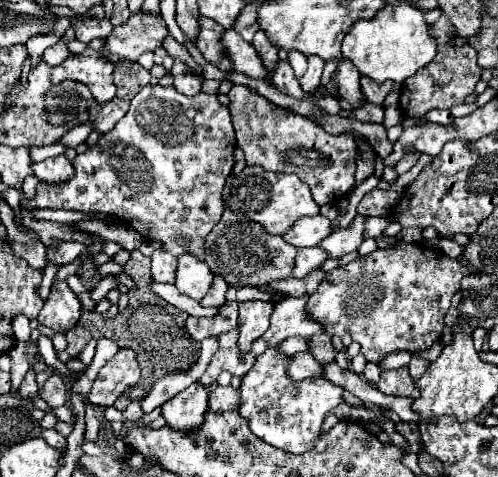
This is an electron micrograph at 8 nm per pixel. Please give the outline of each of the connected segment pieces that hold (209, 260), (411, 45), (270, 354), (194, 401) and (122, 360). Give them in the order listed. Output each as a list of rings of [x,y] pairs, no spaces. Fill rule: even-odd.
[[[224,210],[222,220],[218,226],[212,228],[210,236],[206,236],[206,256],[204,262],[208,268],[216,274],[222,276],[228,286],[266,286],[272,280],[282,280],[290,278],[294,270],[294,256],[296,248],[288,242],[282,240],[282,236],[272,236],[264,232],[260,224],[254,224],[246,220],[246,216],[232,214],[230,210]]]
[[[408,2],[386,6],[372,20],[358,20],[354,24],[342,42],[342,58],[350,60],[362,76],[372,78],[378,84],[386,80],[402,84],[436,56],[436,42],[428,34],[428,28],[424,14],[414,10]]]
[[[270,348],[256,358],[252,370],[242,378],[240,414],[248,420],[250,430],[264,442],[292,454],[302,454],[314,448],[324,416],[342,402],[342,388],[324,378],[290,382],[286,376],[288,362],[290,358],[282,356],[278,348]]]
[[[198,382],[188,386],[176,398],[162,406],[162,416],[170,428],[196,430],[204,422],[204,412],[208,406],[208,390]]]
[[[120,348],[114,358],[110,358],[92,382],[88,400],[94,406],[112,406],[120,394],[132,388],[140,380],[140,366],[132,350]]]

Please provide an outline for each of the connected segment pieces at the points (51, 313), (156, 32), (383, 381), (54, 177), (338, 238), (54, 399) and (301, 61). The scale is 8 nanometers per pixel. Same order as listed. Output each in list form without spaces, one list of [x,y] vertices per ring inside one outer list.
[[[58,282],[50,290],[50,298],[44,304],[42,312],[36,316],[36,320],[42,326],[66,334],[70,328],[74,328],[80,314],[82,314],[82,304],[76,298],[76,294],[68,288],[66,282]]]
[[[136,12],[126,24],[114,28],[106,40],[106,50],[134,62],[140,54],[160,48],[168,34],[170,30],[160,14]]]
[[[408,368],[398,370],[382,370],[378,390],[390,396],[406,396],[406,398],[418,398],[418,388],[414,386],[414,380],[408,374]]]
[[[64,154],[56,158],[46,158],[42,162],[34,162],[32,172],[38,180],[44,182],[66,182],[70,180],[70,176],[74,176],[74,168]]]
[[[356,216],[352,228],[348,230],[334,230],[326,240],[322,240],[322,250],[326,250],[328,258],[340,258],[344,254],[356,252],[356,248],[362,244],[362,232],[364,232],[364,216]]]
[[[52,374],[46,384],[38,390],[38,394],[42,396],[42,400],[46,400],[48,406],[56,408],[56,406],[64,406],[66,402],[66,394],[68,394],[68,386],[66,382],[58,376],[58,374]]]
[[[288,52],[288,62],[290,62],[296,78],[302,78],[302,74],[306,72],[306,56],[302,56],[300,52]]]

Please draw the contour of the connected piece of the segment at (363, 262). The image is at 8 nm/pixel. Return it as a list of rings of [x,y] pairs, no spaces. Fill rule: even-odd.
[[[398,242],[392,248],[376,250],[368,256],[362,256],[346,266],[338,266],[326,274],[318,290],[308,298],[306,316],[318,320],[324,326],[324,332],[332,336],[342,336],[348,332],[354,342],[362,346],[362,354],[370,362],[378,362],[380,358],[398,352],[398,350],[426,350],[442,336],[442,318],[450,308],[452,296],[460,288],[460,280],[470,274],[470,266],[454,260],[442,252],[432,248],[424,248],[422,244]]]

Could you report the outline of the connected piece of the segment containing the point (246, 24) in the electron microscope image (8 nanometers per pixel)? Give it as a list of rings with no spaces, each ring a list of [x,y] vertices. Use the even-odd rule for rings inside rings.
[[[260,2],[248,4],[248,6],[240,12],[238,20],[234,20],[234,30],[236,30],[242,38],[246,38],[248,42],[252,40],[254,32],[258,30],[258,22],[256,22],[256,12],[258,12],[258,6],[260,6]]]

